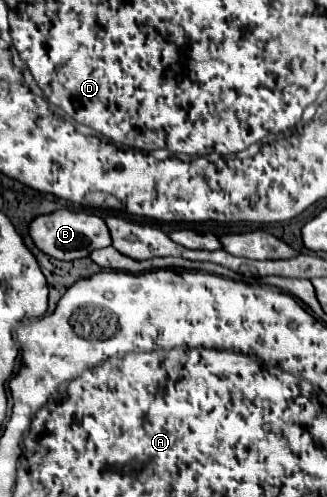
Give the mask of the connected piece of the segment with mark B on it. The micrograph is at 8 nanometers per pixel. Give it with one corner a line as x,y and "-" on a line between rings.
57,210
53,214
45,214
45,216
37,216
31,224
29,224
29,234
35,242
35,246
39,250
43,250
45,254
59,258
59,260
77,260
77,258
85,258
89,256
93,250
97,248
105,248
111,246
111,234
109,228
105,224
105,220
101,220
95,214
85,214
85,212
69,212
69,210

